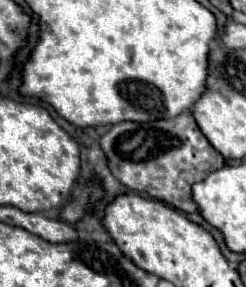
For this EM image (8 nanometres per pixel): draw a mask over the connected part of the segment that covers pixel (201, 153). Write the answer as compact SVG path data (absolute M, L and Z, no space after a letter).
M191 112L145 124L119 122L101 138L101 148L109 160L113 176L121 184L131 186L129 190L145 192L181 212L199 212L199 206L191 196L191 186L205 180L213 170L225 166L223 156L203 136Z

